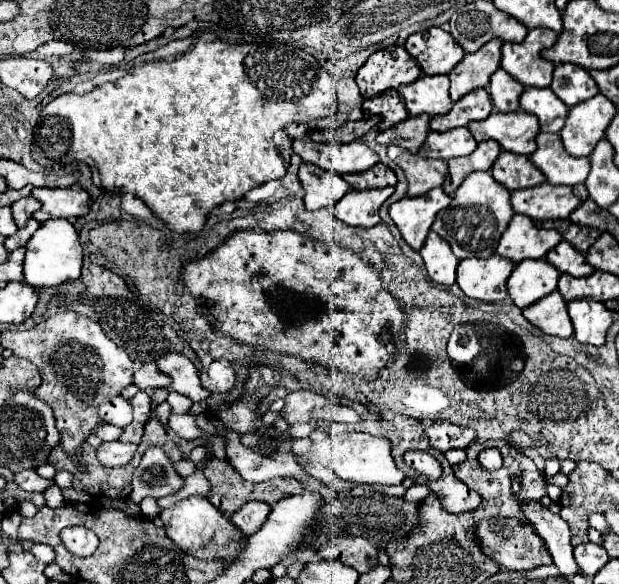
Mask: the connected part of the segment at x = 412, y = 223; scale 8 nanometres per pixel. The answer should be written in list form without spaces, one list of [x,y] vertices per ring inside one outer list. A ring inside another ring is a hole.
[[[433,189],[421,197],[403,197],[389,209],[391,219],[401,231],[409,247],[419,251],[427,239],[435,215],[451,205],[451,197],[441,189]]]

